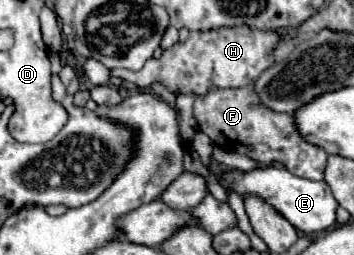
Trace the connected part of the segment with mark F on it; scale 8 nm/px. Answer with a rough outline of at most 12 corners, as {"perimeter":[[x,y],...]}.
{"perimeter":[[253,86],[197,96],[199,130],[257,168],[323,180],[327,152]]}

